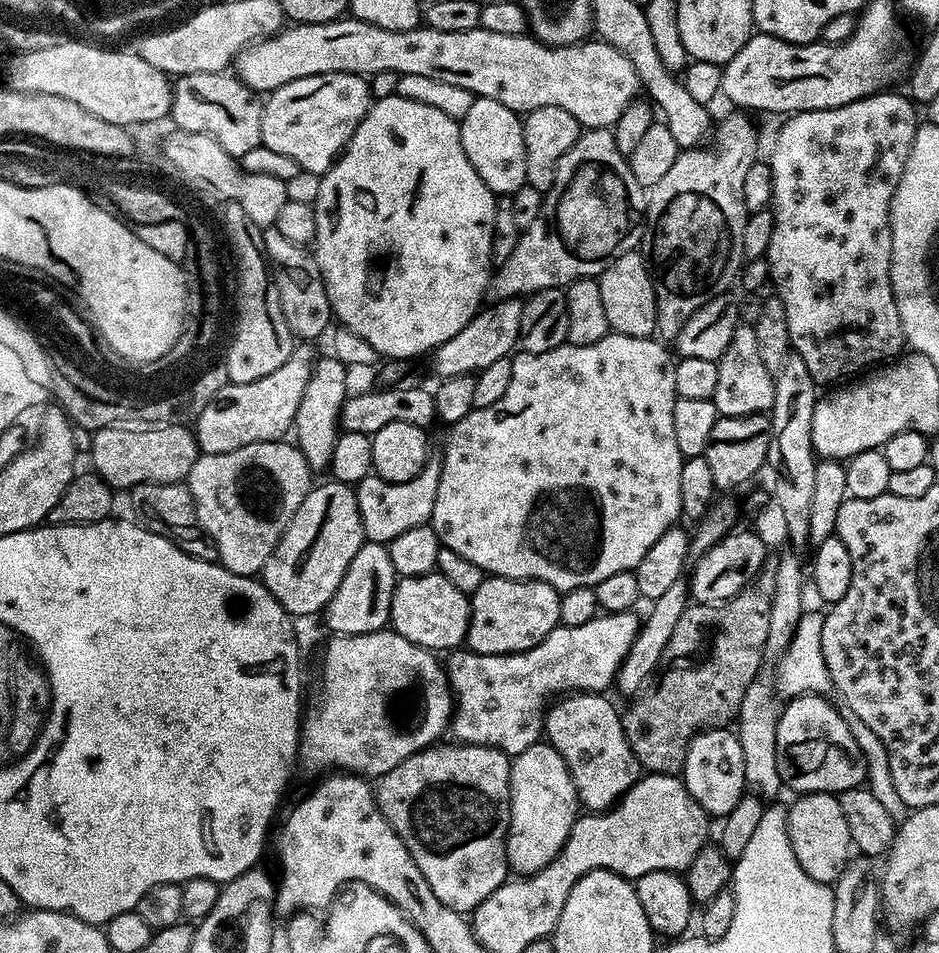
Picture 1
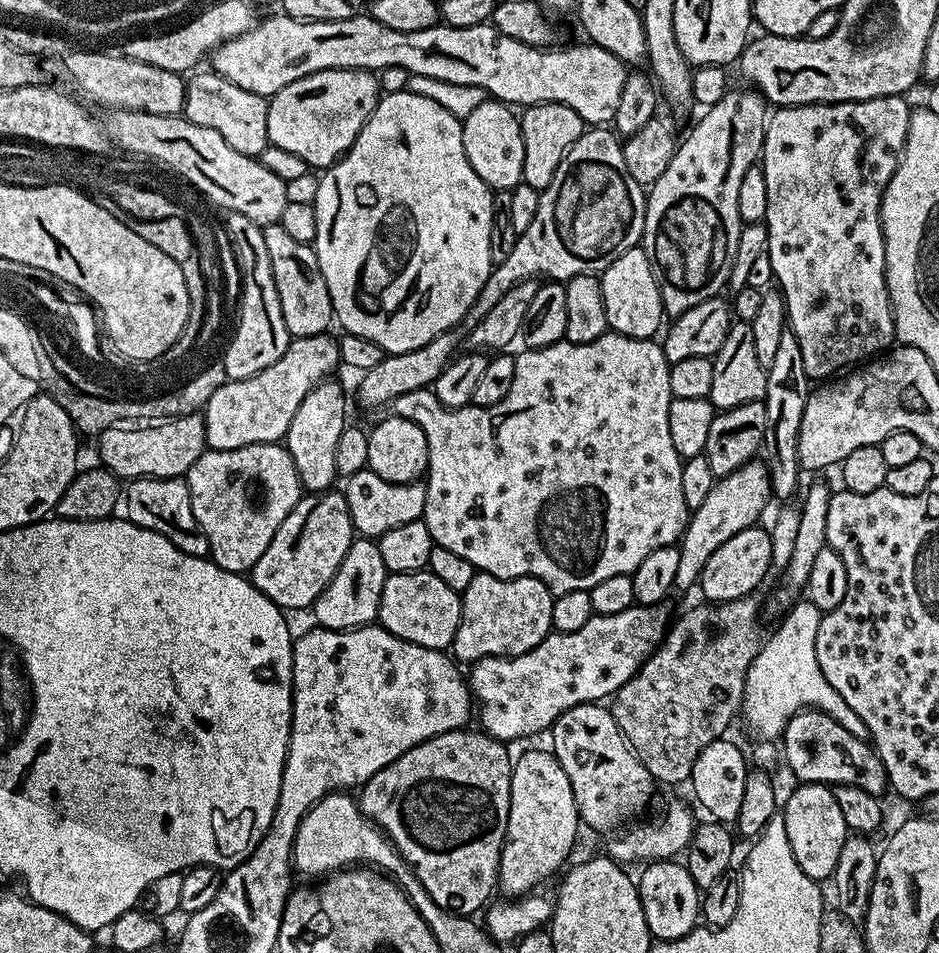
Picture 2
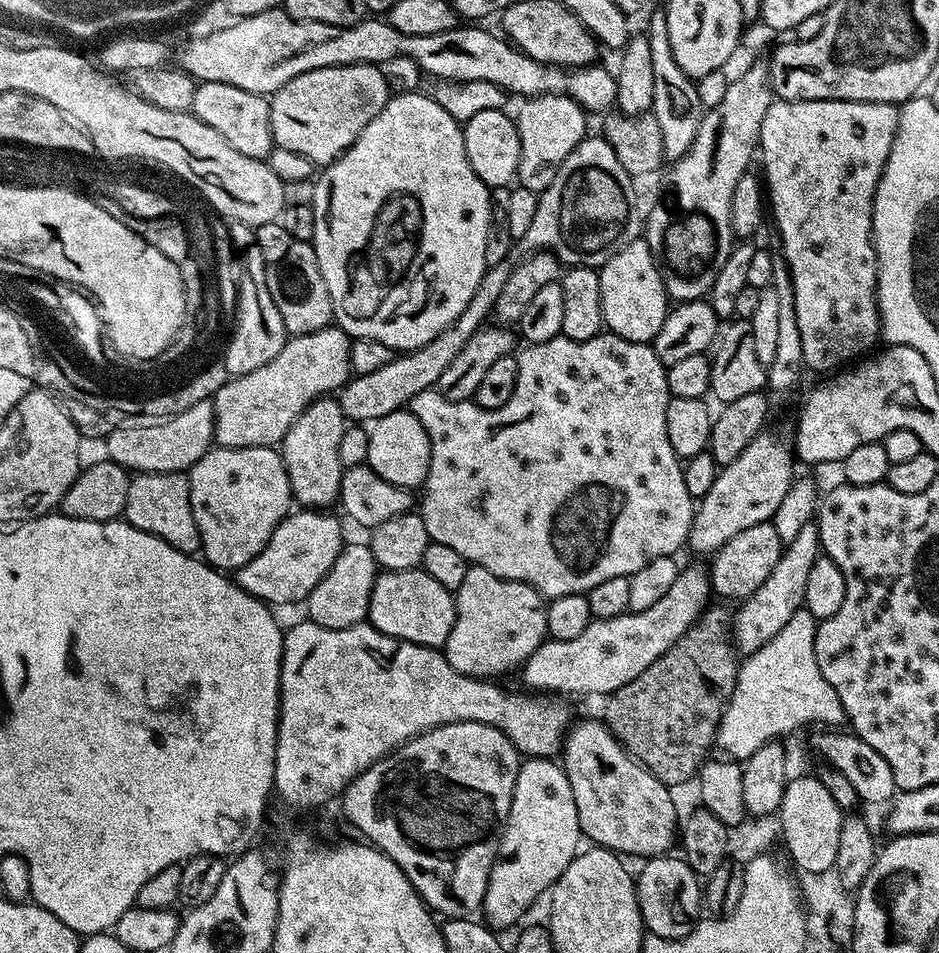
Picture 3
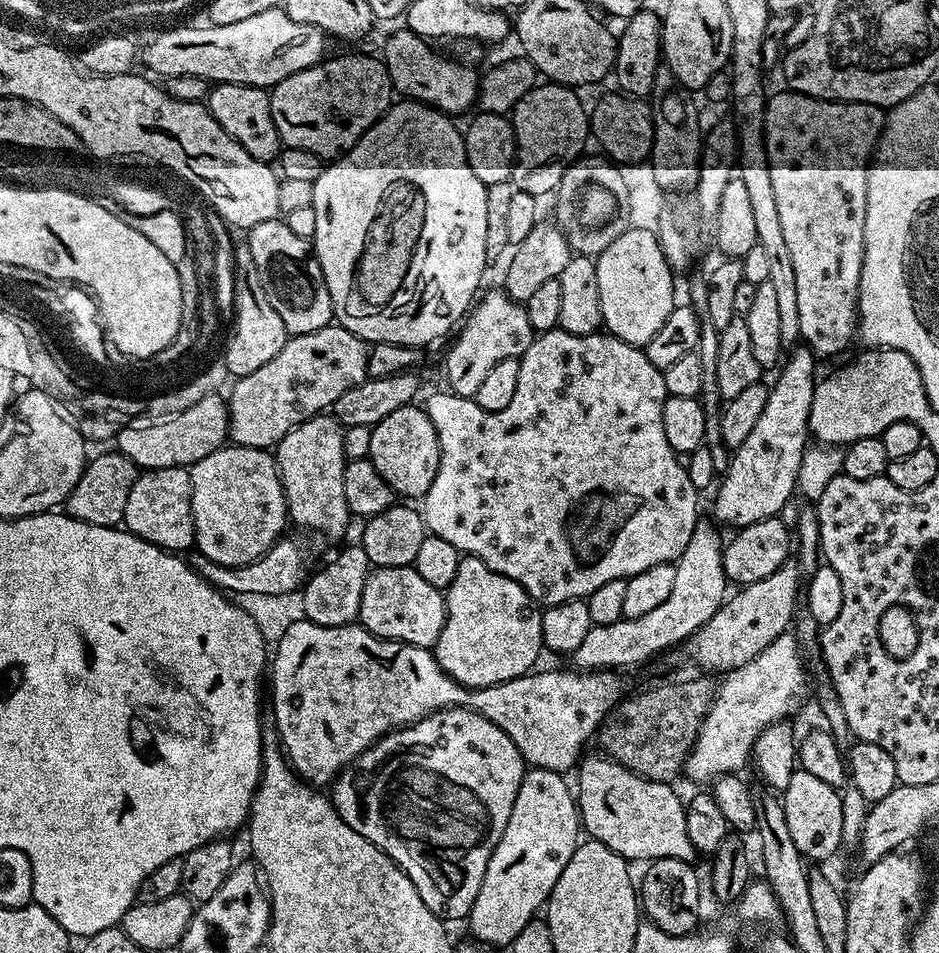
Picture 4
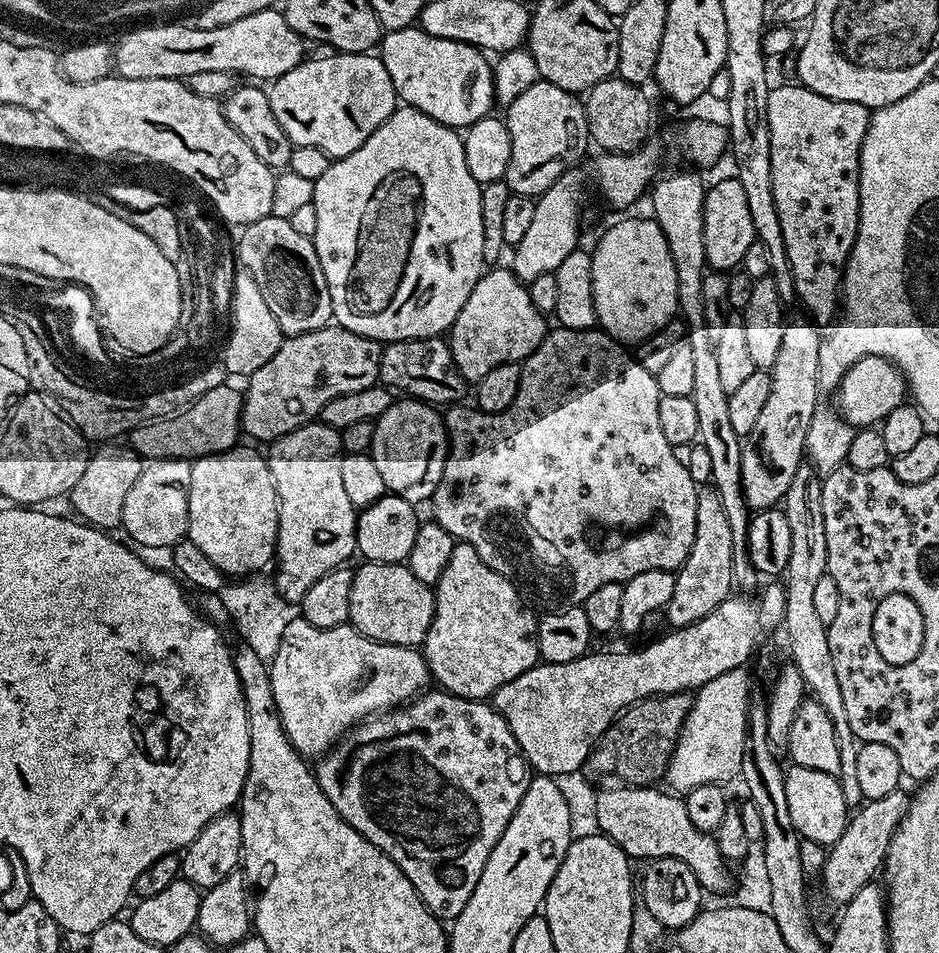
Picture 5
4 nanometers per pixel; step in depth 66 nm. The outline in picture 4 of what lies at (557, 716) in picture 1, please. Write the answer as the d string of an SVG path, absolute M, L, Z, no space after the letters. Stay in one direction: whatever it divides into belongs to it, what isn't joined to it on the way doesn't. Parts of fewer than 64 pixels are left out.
M585 755L579 761L578 771L575 773L577 776L576 784L574 780L574 795L583 831L591 839L602 842L606 848L614 850L629 862L635 862L635 860L651 862L666 858L695 861L694 858L697 859L698 853L690 842L690 834L686 834L685 801L676 797L675 787L672 784L659 784L653 780L642 778L626 766L619 764L618 761L613 760L611 756L599 755Z

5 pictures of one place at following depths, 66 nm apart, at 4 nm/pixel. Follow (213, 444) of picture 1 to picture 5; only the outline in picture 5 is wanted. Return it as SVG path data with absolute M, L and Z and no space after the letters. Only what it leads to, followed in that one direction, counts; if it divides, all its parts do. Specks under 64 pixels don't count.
M339 326L319 328L313 332L287 337L274 354L274 358L270 358L266 366L258 366L258 370L254 370L252 375L247 377L248 389L245 387L242 392L244 405L240 415L243 435L271 442L304 424L313 423L326 406L326 402L330 402L330 398L342 398L342 394L354 394L358 390L373 387L380 378L381 351L381 341L372 340L369 336L359 336L357 332Z

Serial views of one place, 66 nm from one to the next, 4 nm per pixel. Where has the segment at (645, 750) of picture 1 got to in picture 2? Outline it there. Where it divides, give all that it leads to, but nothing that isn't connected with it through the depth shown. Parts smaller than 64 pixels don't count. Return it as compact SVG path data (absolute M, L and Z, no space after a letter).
M759 595L743 596L737 600L727 600L721 604L715 602L699 602L693 608L688 608L680 616L680 621L673 623L671 628L665 635L662 643L657 647L656 651L644 661L644 664L636 672L635 676L630 678L630 682L626 682L618 689L615 696L610 700L610 711L614 722L618 722L618 726L622 730L622 734L626 738L626 742L631 746L632 753L642 762L642 766L646 766L646 770L652 775L653 781L664 784L680 784L691 781L692 771L694 770L694 762L698 762L698 754L702 754L702 750L706 750L706 746L710 746L710 742L721 739L725 735L724 732L732 724L732 719L741 715L743 706L744 687L746 686L747 671L750 670L751 663L760 652L762 645L762 636L760 638L760 600Z

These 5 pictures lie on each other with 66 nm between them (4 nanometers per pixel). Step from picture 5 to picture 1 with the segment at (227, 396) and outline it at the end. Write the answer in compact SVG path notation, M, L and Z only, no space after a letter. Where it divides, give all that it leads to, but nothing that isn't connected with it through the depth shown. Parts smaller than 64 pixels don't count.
M182 424L103 428L91 433L90 440L91 467L113 490L131 490L138 484L178 484L187 481L198 455L195 431Z

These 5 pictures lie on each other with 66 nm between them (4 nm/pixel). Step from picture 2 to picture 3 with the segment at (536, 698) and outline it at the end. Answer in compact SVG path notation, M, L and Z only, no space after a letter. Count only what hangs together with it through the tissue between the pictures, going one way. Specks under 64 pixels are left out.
M687 568L681 571L678 578L674 578L674 586L666 590L666 595L658 598L654 606L641 612L631 610L624 612L618 618L606 618L605 620L593 620L578 634L578 638L573 640L554 640L545 639L543 644L534 650L534 654L522 666L524 672L525 689L531 690L536 694L555 694L560 698L569 698L568 696L600 696L607 698L614 690L626 686L626 682L634 682L646 666L654 666L686 630L690 630L692 623L698 619L700 613L709 607L710 600L710 576L707 571L700 568Z

